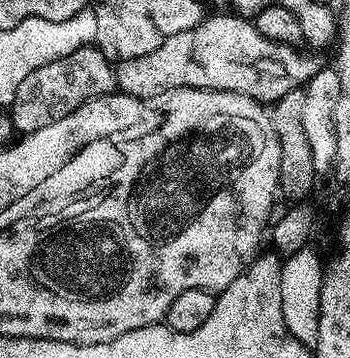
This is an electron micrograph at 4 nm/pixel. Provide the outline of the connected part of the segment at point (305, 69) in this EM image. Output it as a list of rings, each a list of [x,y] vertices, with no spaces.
[[[205,16],[197,26],[171,36],[150,54],[120,61],[115,66],[119,92],[128,97],[160,99],[173,89],[217,89],[246,95],[252,101],[275,103],[326,68],[319,52],[300,54],[297,46],[266,39],[249,18],[231,16]]]

